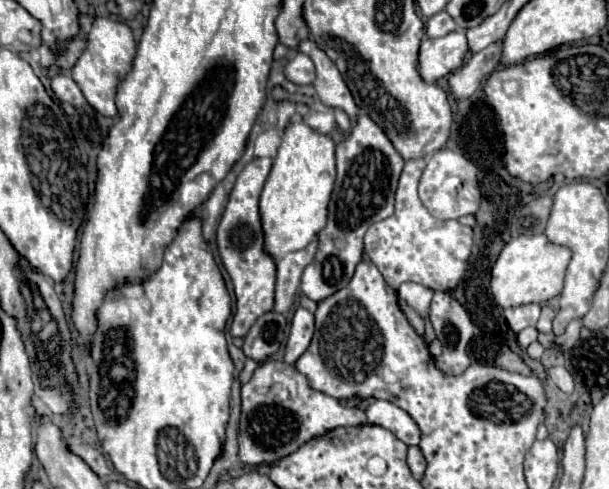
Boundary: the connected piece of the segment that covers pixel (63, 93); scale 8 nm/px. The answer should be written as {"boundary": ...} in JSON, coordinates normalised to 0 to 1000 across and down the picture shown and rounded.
{"boundary":[[[94,151],[84,160],[84,184],[100,209],[113,209],[123,221],[133,221],[140,213],[140,200],[130,184],[130,176],[120,168],[117,155],[110,151]]]}

